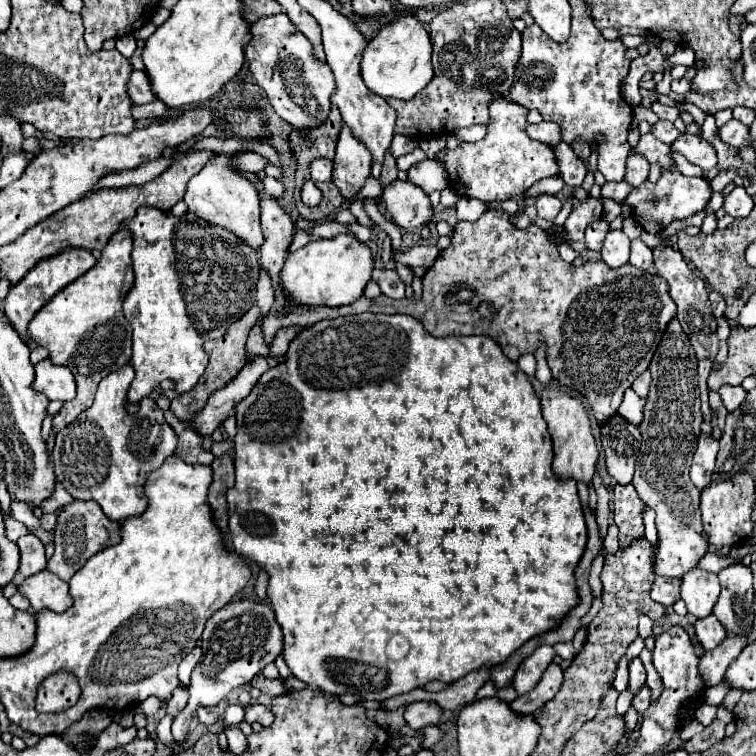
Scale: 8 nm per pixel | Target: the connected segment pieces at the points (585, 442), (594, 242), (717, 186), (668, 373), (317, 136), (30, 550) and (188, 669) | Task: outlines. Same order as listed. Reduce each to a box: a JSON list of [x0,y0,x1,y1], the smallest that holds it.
[[541,389,599,483],[585,219,609,251],[709,171,737,193],[633,319,707,577],[289,107,341,193],[13,535,47,587],[178,647,203,687]]

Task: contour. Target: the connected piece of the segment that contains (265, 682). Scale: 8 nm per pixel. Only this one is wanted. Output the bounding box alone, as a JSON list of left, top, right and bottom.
[253,675,287,697]

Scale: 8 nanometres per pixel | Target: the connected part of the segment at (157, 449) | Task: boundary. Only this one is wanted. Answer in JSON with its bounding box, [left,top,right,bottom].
[53,365,177,521]

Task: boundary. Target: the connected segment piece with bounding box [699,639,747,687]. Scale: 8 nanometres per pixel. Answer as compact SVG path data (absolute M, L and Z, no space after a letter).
M725 639L715 651L707 651L699 661L699 677L703 679L705 687L719 685L723 673L727 671L729 663L741 653L747 645L747 639Z

